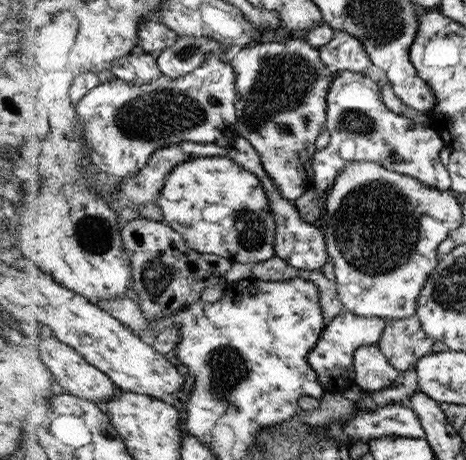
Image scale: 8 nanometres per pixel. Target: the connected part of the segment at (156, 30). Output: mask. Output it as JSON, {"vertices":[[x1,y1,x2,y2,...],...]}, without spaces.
{"vertices":[[146,21,142,24,140,37,144,52,159,58,164,50,178,43,180,34,159,21]]}

